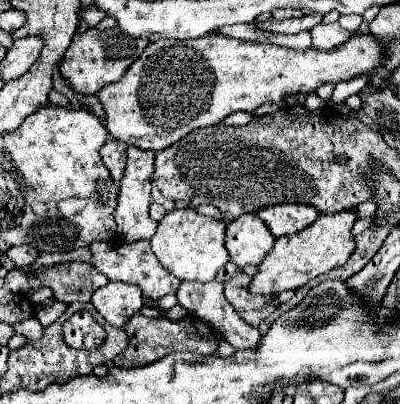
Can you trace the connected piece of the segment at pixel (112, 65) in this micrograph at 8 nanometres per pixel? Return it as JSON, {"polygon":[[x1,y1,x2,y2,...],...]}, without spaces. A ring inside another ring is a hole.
{"polygon":[[87,29,85,33,75,33,75,37,59,65,59,71,65,79,69,79,69,83,73,85,75,91,93,95,93,93,99,93,103,85,119,81,123,77,125,69,129,69,129,65,145,51,147,45,149,45,147,39,125,37,119,29,105,29,105,31]]}

